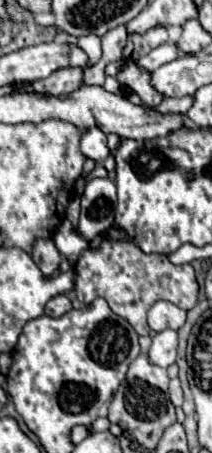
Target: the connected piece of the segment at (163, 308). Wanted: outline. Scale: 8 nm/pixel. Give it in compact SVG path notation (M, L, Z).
M157 302L151 310L149 310L149 326L151 330L155 332L161 332L161 330L179 330L183 324L185 324L185 316L187 312L181 310L179 306L171 304L171 302Z

